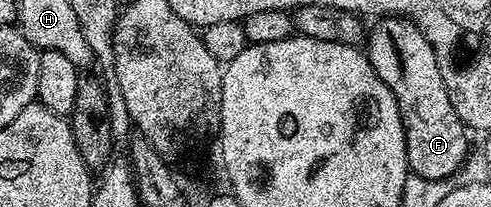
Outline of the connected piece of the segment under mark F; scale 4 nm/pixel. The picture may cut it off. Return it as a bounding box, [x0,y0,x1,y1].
[367,17,469,180]

